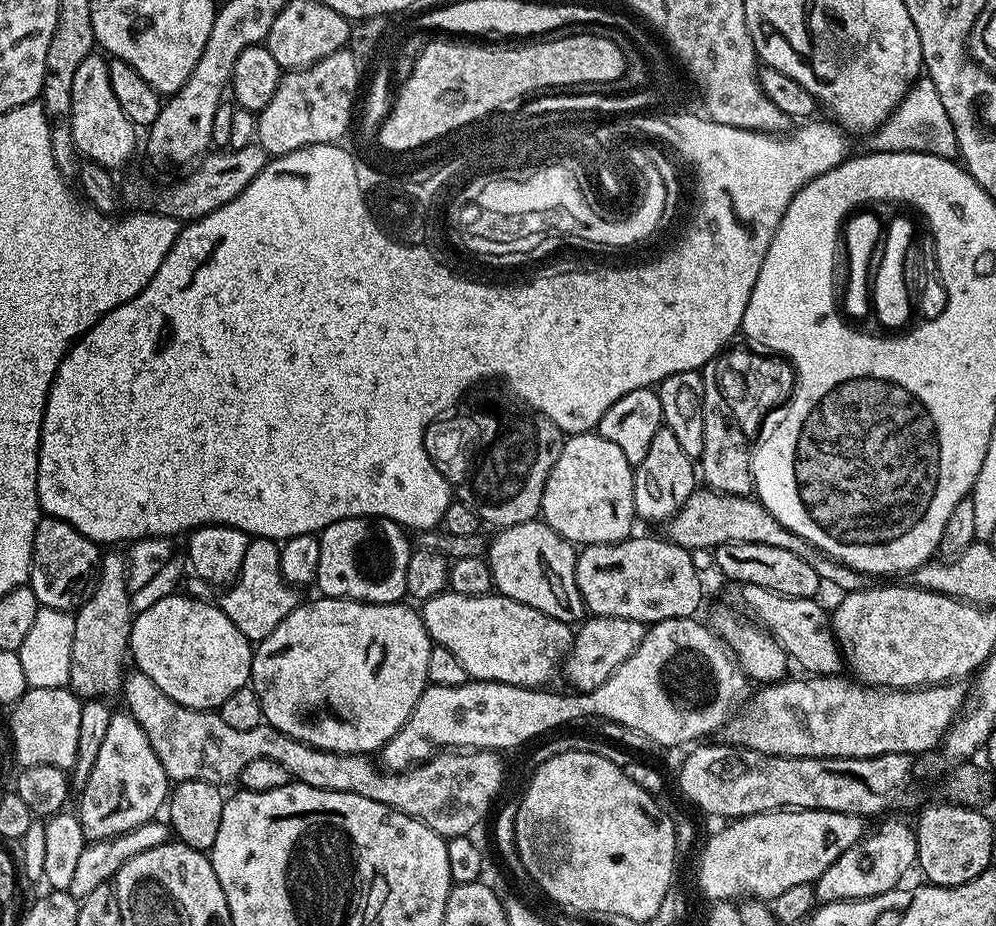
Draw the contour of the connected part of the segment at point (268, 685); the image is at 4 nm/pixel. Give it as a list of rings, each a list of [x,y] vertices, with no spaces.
[[[319,599],[312,600],[309,604],[301,603],[266,639],[255,645],[252,654],[250,687],[258,694],[258,702],[262,704],[264,723],[269,724],[274,730],[282,730],[282,734],[290,734],[290,738],[294,738],[298,742],[306,742],[310,746],[314,746],[318,750],[350,754],[351,756],[379,753],[380,749],[388,743],[388,740],[394,738],[394,734],[398,734],[401,726],[408,721],[418,698],[429,685],[426,665],[430,663],[430,654],[434,645],[424,625],[424,617],[417,609],[415,612],[411,608],[413,605],[408,602],[363,604],[361,600]]]

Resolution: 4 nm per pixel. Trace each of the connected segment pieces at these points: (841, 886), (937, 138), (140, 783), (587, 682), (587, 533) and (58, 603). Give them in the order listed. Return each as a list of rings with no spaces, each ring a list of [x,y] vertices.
[[[885,817],[886,820],[876,832],[869,831],[819,876],[813,885],[817,905],[834,901],[861,900],[885,893],[886,890],[897,887],[901,883],[900,878],[911,867],[915,867],[915,831],[902,821],[890,817]]]
[[[921,78],[913,84],[912,89],[902,98],[902,102],[888,119],[871,133],[873,152],[932,152],[936,156],[955,157],[960,151],[950,114],[934,90],[934,82]]]
[[[113,711],[102,746],[98,746],[98,756],[94,758],[94,770],[90,770],[90,778],[79,793],[78,815],[85,841],[110,840],[147,820],[157,819],[156,811],[165,807],[169,795],[168,775],[162,770],[162,762],[158,762],[158,754],[154,754],[154,746],[150,746],[142,726],[128,711]]]
[[[592,616],[585,619],[575,629],[572,637],[572,651],[568,653],[563,665],[563,675],[568,675],[568,680],[573,689],[578,692],[593,692],[642,642],[645,625],[634,622],[630,618],[610,618],[609,616]]]
[[[595,431],[569,435],[562,446],[562,454],[558,454],[558,462],[554,462],[554,470],[550,470],[546,478],[539,515],[544,523],[549,524],[573,546],[617,544],[619,540],[627,540],[634,532],[634,521],[628,517],[628,508],[636,508],[632,489],[633,475],[634,466],[626,458],[626,454],[622,454],[622,450],[614,446],[614,442],[606,442],[606,438]]]
[[[41,515],[34,530],[32,569],[28,575],[28,584],[34,590],[34,598],[38,598],[41,608],[71,613],[84,603],[101,559],[102,552],[97,544],[78,530],[74,530],[70,522]]]

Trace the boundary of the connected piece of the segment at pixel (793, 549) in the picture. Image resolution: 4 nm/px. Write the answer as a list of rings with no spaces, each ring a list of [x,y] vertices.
[[[707,486],[697,487],[672,515],[671,520],[667,521],[666,528],[667,539],[689,550],[714,550],[726,542],[758,542],[762,546],[778,546],[778,550],[790,550],[790,554],[798,554],[802,562],[810,562],[814,574],[818,574],[821,582],[841,588],[839,591],[844,594],[857,592],[870,584],[869,577],[863,572],[856,572],[850,566],[830,558],[804,538],[798,538],[798,534],[786,530],[786,526],[782,526],[782,522],[778,522],[778,518],[774,518],[774,514],[770,514],[770,510],[762,507],[759,500],[752,496],[727,496],[721,492],[713,492]]]

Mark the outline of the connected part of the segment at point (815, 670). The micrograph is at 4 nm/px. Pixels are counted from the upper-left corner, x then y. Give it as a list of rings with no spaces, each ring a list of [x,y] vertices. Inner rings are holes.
[[[753,584],[739,589],[744,604],[753,612],[755,623],[764,628],[784,648],[784,653],[813,676],[834,676],[841,671],[842,653],[836,636],[832,633],[829,613],[819,604],[819,599],[778,594]]]

